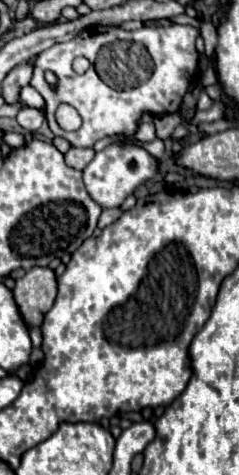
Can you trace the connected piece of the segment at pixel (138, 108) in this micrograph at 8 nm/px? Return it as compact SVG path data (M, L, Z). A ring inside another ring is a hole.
M168 25L168 27L142 27L138 31L124 31L122 27L104 27L100 31L92 33L82 33L74 37L72 41L66 43L56 43L50 49L42 51L34 67L34 79L30 85L44 97L46 101L46 119L54 135L68 139L72 147L92 147L96 141L112 135L124 135L132 137L140 125L140 119L144 113L152 115L162 115L162 113L178 113L184 95L188 93L188 87L196 81L196 67L198 67L198 53L196 53L196 39L200 35L200 29L190 27L190 25ZM76 55L82 55L90 61L90 69L84 75L74 73L72 61ZM44 71L52 71L56 75L56 85L50 85L44 79ZM60 103L72 105L80 117L82 117L82 127L74 133L62 131L54 119L54 113Z

